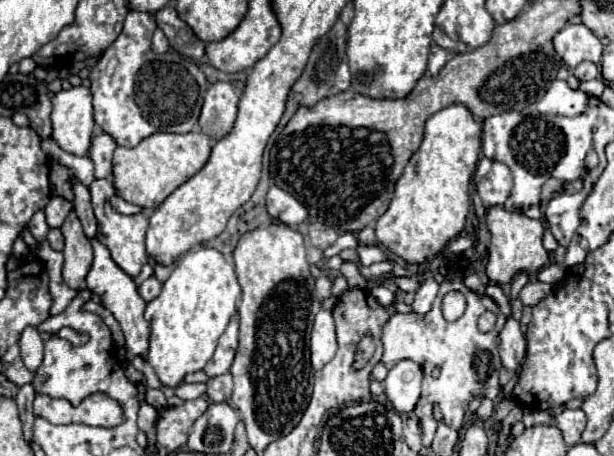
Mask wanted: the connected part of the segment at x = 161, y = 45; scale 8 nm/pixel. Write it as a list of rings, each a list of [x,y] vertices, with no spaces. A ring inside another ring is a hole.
[[[156,28],[154,36],[152,36],[152,48],[156,54],[162,54],[168,50],[168,38],[164,36],[164,32],[160,28]]]

